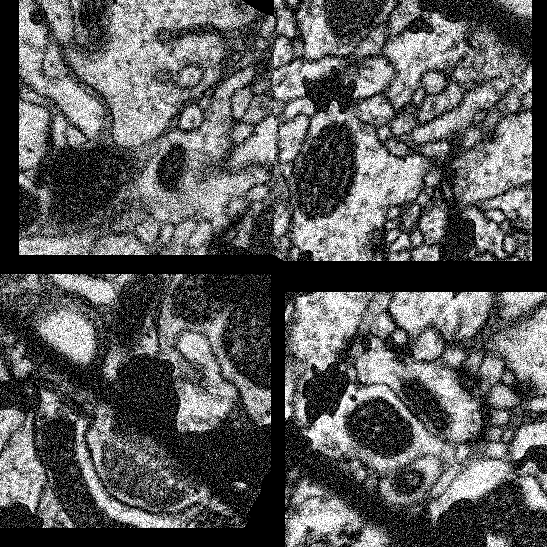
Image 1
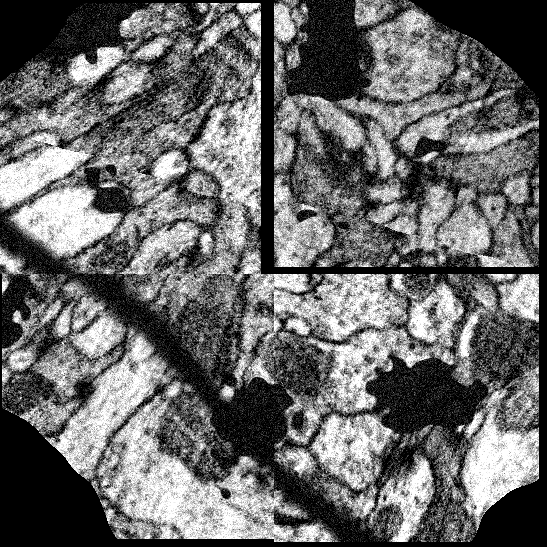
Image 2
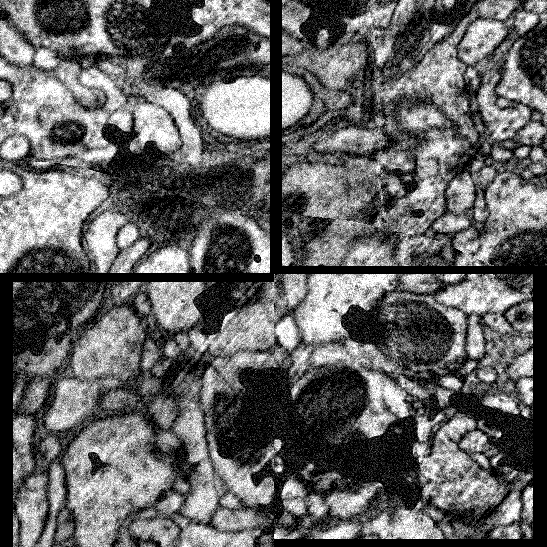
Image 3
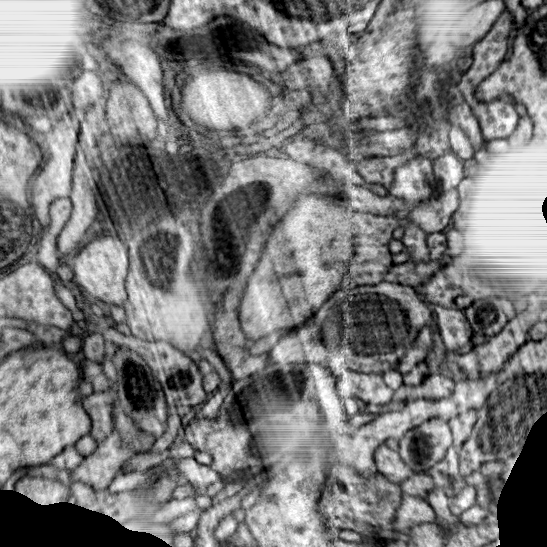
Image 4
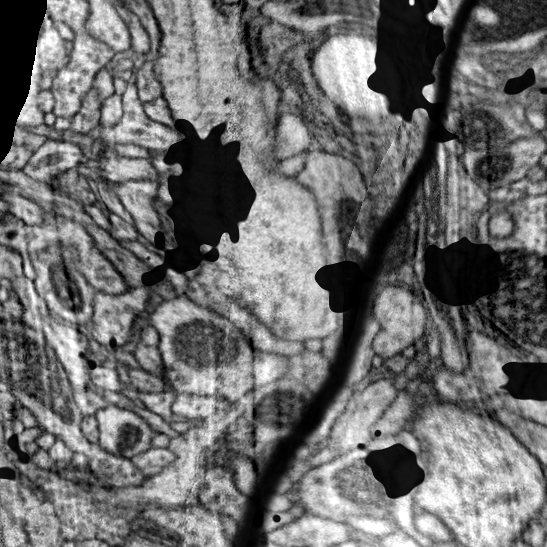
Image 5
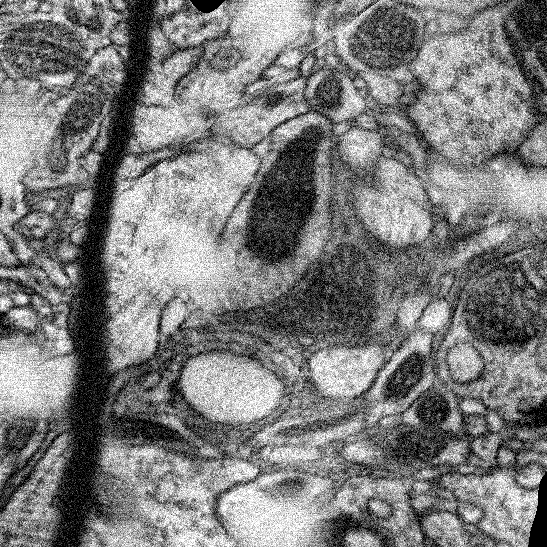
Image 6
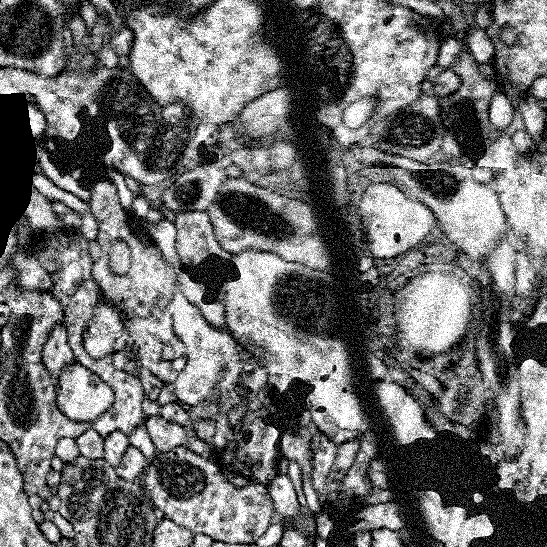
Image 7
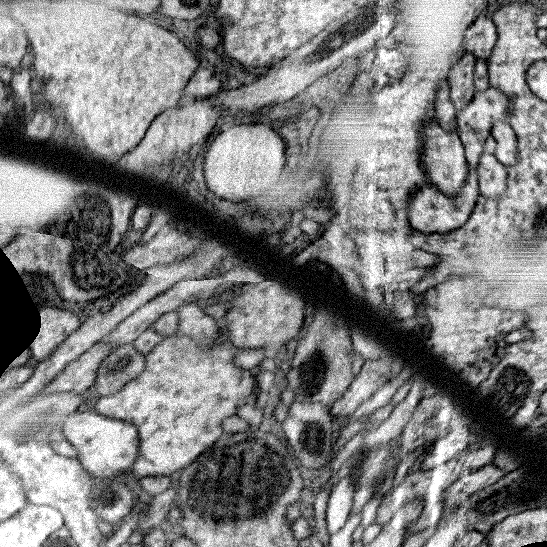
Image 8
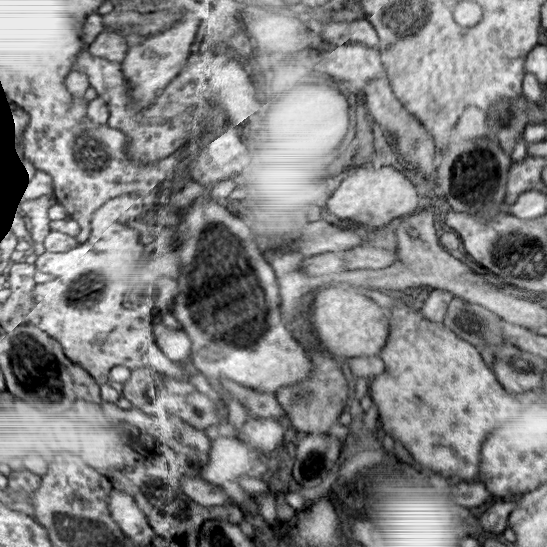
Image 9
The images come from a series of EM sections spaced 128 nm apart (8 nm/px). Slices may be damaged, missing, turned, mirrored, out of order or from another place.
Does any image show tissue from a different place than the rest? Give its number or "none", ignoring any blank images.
2

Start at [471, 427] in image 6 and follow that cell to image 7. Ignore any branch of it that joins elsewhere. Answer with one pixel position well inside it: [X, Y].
[446, 82]

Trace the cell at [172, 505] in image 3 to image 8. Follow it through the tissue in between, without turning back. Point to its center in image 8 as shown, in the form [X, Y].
[154, 485]

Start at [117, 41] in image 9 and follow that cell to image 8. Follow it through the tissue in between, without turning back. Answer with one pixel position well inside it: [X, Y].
[462, 81]

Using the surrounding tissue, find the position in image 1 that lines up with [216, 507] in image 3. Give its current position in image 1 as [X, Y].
[346, 363]

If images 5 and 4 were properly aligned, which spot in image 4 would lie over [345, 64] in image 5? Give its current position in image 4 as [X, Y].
[233, 96]

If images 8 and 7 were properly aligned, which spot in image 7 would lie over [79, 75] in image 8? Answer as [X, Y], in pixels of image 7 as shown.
[524, 143]

